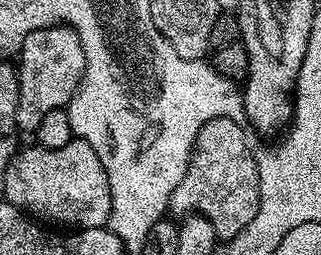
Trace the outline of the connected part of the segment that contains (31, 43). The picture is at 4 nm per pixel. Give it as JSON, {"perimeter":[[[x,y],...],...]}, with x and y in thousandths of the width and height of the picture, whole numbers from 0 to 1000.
{"perimeter":[[[159,98],[140,114],[78,125],[75,165],[56,196],[59,224],[62,337],[50,486],[65,510],[106,514],[150,439],[196,427],[224,400],[224,376],[237,369],[262,290],[268,216],[231,114],[212,98]]]}

